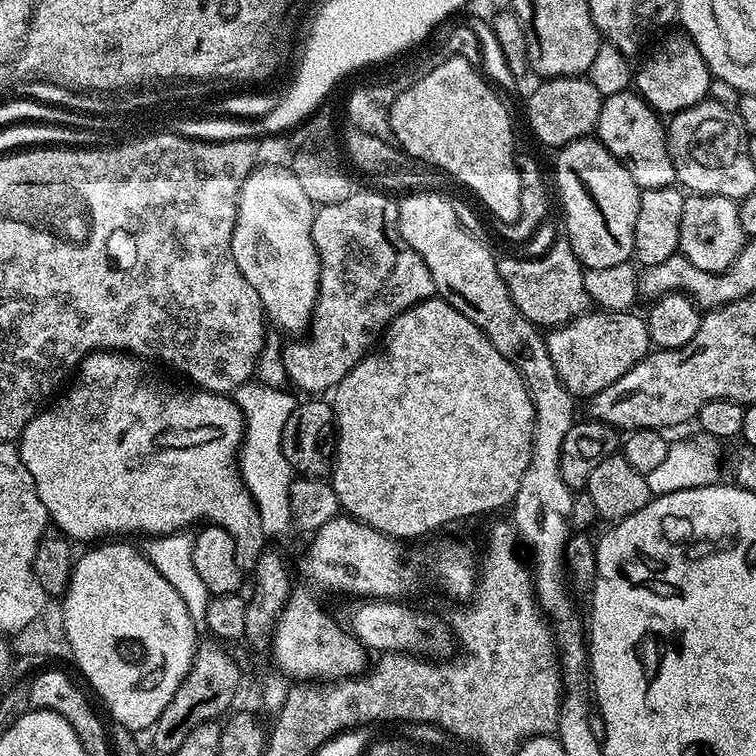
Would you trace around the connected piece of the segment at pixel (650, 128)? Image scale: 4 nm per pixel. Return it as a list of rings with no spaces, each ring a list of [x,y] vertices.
[[[625,90],[604,97],[595,135],[604,149],[618,163],[626,166],[626,170],[630,170],[630,178],[634,178],[634,182],[641,190],[671,188],[677,183],[674,162],[668,153],[665,121],[635,91]]]

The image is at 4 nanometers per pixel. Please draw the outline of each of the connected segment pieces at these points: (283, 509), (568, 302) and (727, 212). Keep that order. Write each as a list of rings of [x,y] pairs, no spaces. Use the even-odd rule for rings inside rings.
[[[249,382],[238,386],[234,393],[236,405],[240,407],[240,412],[244,416],[244,438],[238,453],[238,463],[240,466],[240,477],[244,480],[244,485],[248,487],[248,492],[252,496],[252,501],[256,504],[256,509],[262,522],[262,530],[265,537],[280,536],[287,528],[293,527],[292,515],[290,514],[290,486],[294,479],[294,469],[290,462],[282,454],[282,430],[286,426],[286,418],[296,409],[297,397],[291,396],[291,391],[283,392],[280,388],[275,388],[272,384],[256,384]]]
[[[560,238],[545,256],[532,256],[527,260],[524,256],[501,255],[496,265],[498,274],[502,274],[502,282],[506,282],[510,290],[514,306],[518,306],[518,310],[531,324],[541,329],[558,328],[589,311],[590,301],[584,281],[586,269],[574,254],[567,238]]]
[[[685,195],[682,202],[682,230],[679,255],[685,256],[698,270],[725,272],[743,250],[746,237],[738,222],[737,201],[725,196]]]

